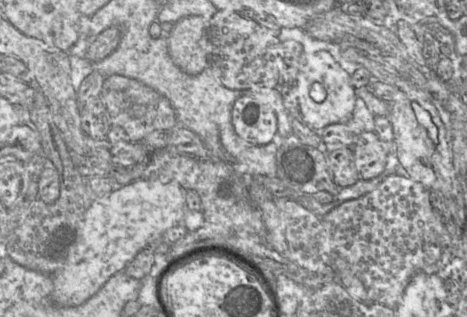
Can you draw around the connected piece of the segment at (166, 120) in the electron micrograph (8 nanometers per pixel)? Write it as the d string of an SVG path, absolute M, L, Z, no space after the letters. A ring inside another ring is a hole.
M121 75L108 76L102 85L101 97L111 124L122 127L128 134L130 142L142 142L149 133L155 130L170 131L179 125L170 101L138 80Z

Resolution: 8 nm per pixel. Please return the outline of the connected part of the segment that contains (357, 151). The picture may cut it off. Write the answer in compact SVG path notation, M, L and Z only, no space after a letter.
M374 131L362 132L351 148L361 179L373 179L384 173L388 154Z

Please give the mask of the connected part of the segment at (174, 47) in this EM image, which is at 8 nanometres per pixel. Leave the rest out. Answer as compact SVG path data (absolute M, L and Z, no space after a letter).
M187 16L176 22L167 41L171 59L185 73L197 75L212 64L208 22L201 16Z

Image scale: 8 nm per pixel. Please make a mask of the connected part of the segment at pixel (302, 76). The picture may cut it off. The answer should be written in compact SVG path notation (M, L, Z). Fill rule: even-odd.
M328 51L303 52L295 85L299 111L305 122L316 132L322 131L328 125L346 122L352 117L356 93L351 84L350 74Z

